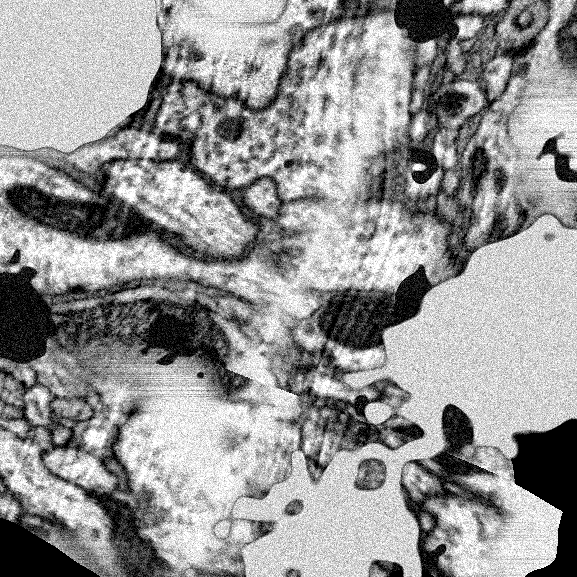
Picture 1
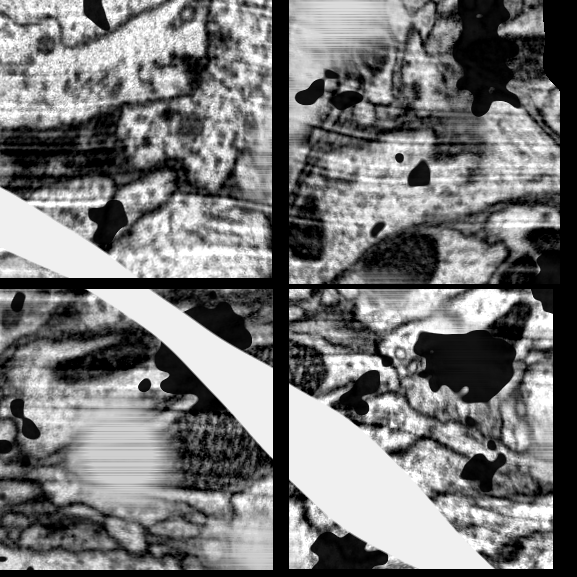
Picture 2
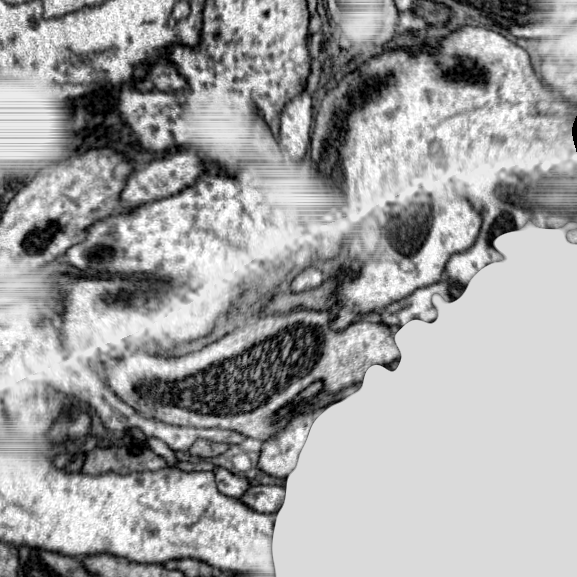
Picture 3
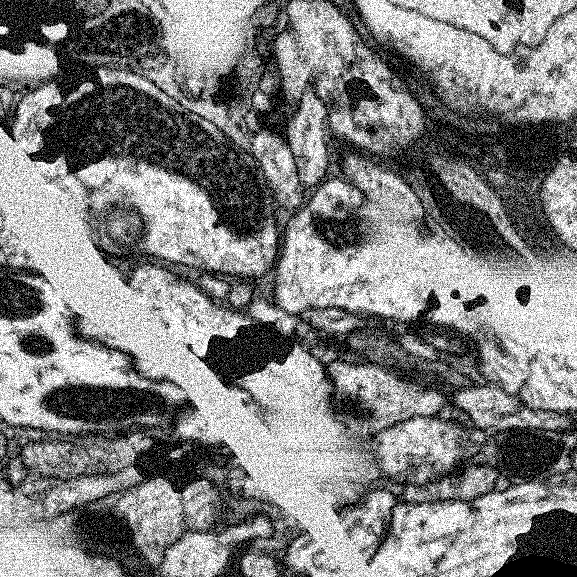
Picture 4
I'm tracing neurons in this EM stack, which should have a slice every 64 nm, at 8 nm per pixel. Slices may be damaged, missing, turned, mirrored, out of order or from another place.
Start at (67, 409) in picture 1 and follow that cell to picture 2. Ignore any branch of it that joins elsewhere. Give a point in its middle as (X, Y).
(173, 529)

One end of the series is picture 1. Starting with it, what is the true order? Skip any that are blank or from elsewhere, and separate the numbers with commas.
1, 2, 3, 4

